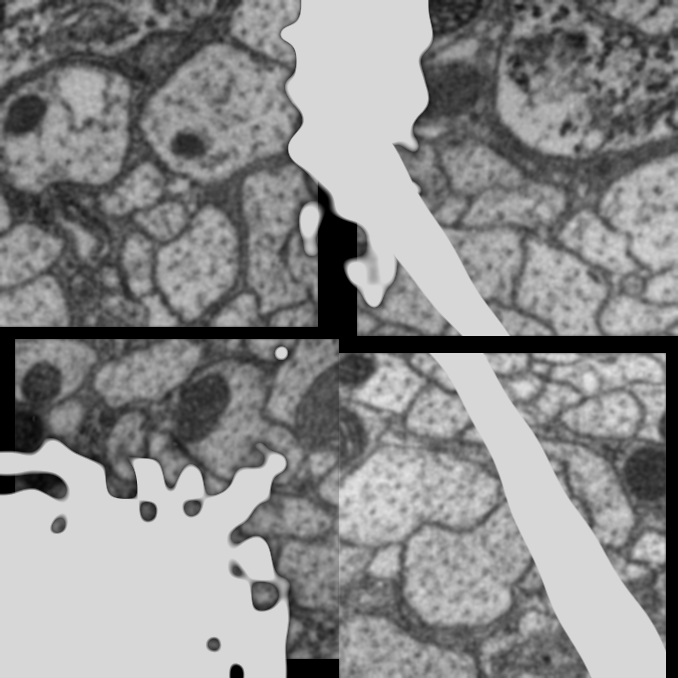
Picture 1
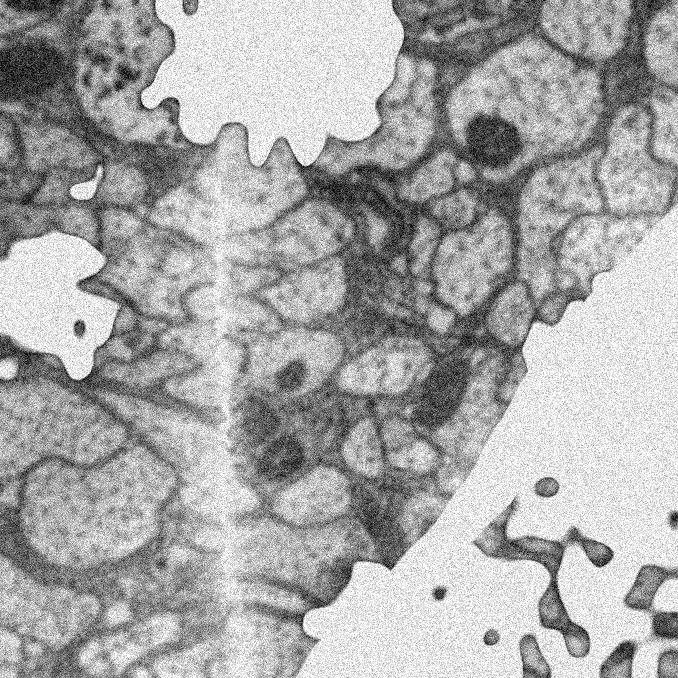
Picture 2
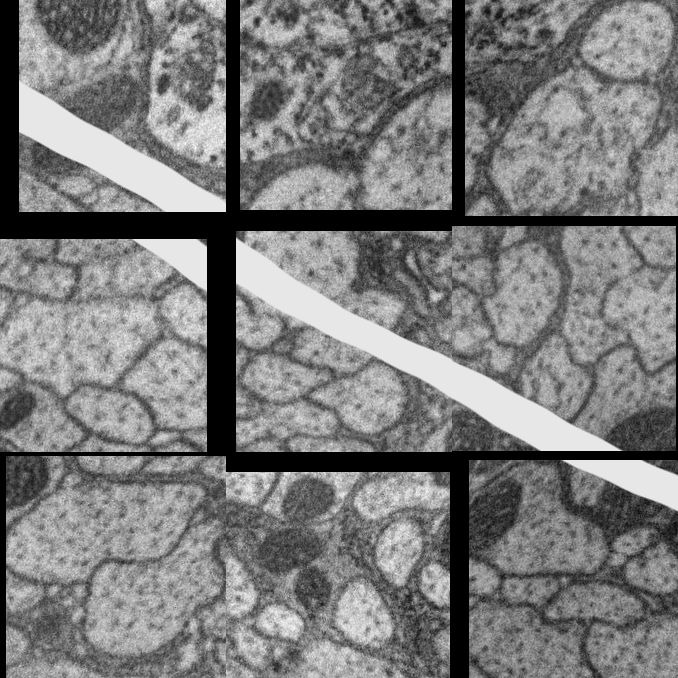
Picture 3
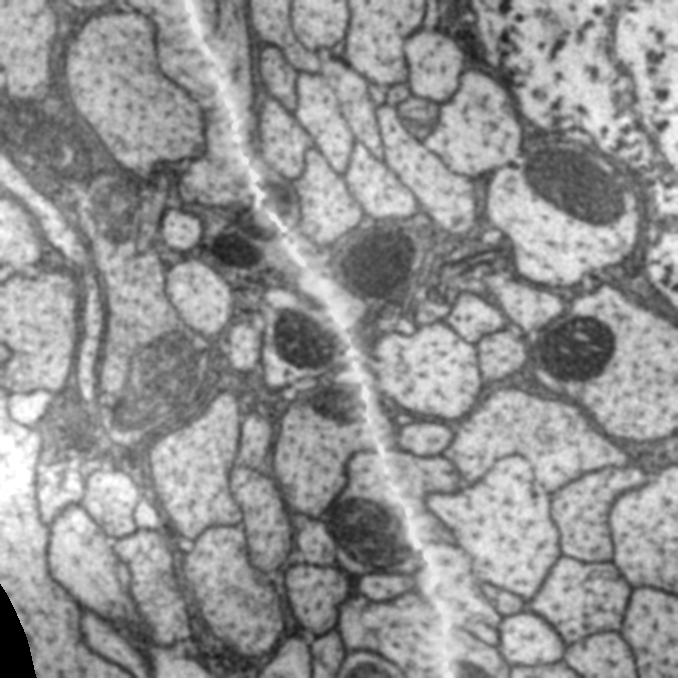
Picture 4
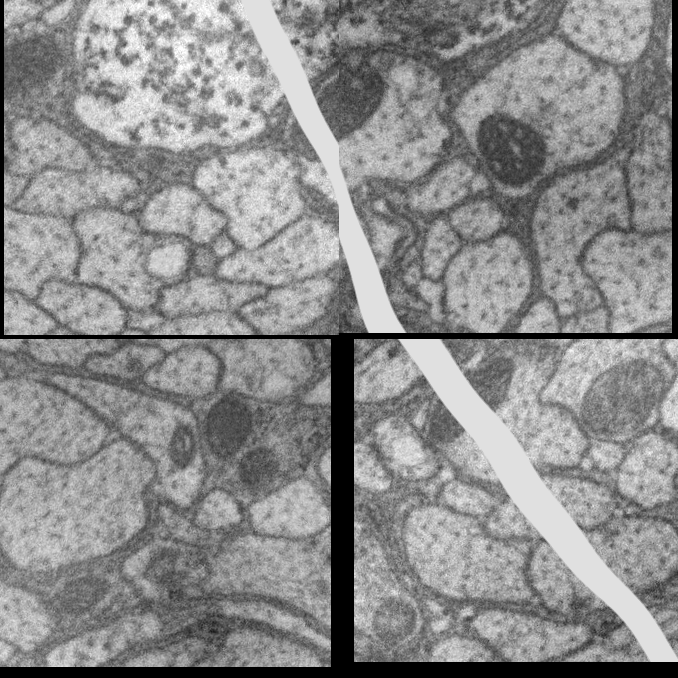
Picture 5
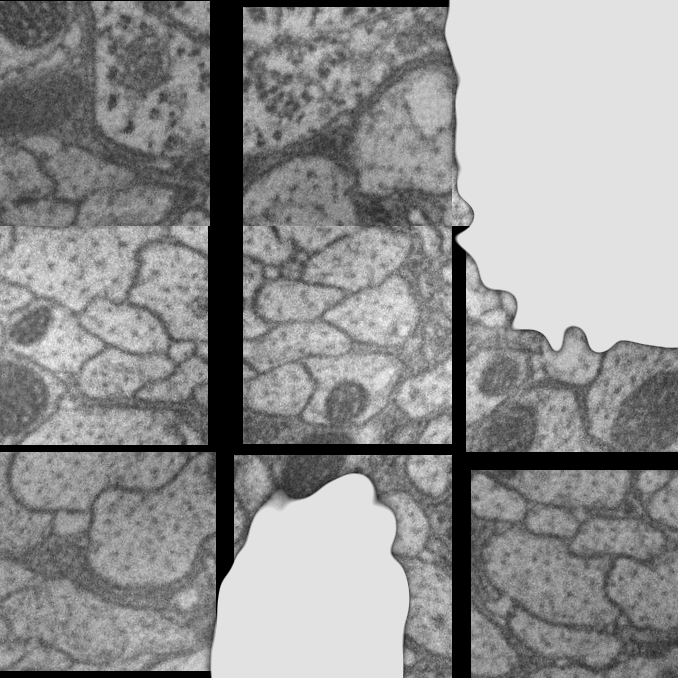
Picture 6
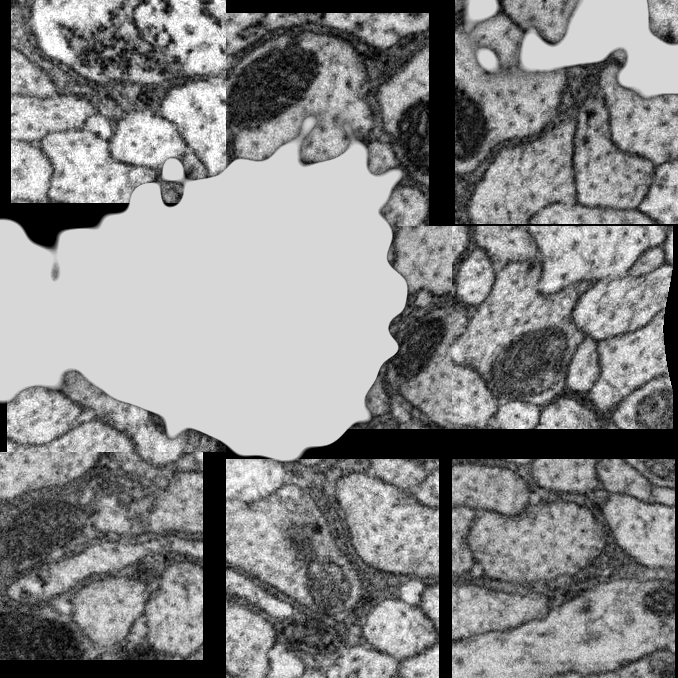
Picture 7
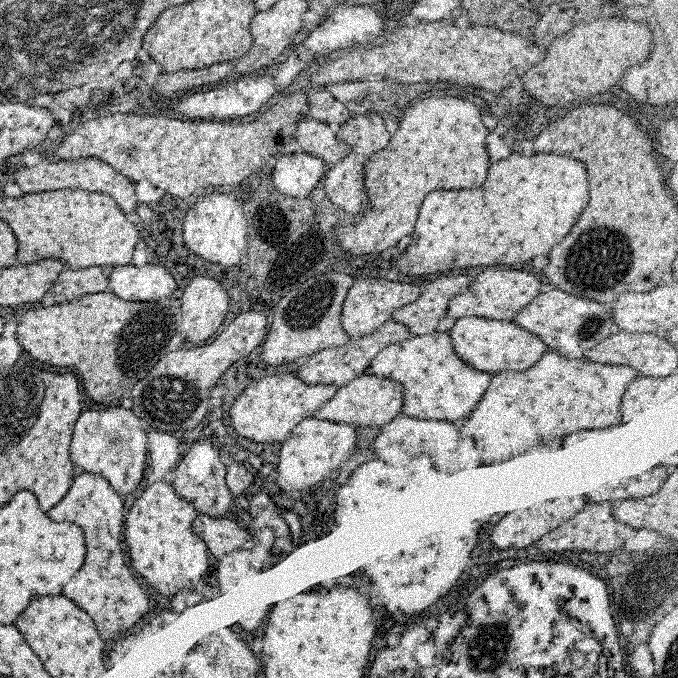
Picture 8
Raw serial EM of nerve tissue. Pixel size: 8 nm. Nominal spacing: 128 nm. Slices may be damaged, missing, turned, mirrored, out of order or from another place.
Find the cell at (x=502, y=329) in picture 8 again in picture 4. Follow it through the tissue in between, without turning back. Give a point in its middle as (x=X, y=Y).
(x=320, y=14)

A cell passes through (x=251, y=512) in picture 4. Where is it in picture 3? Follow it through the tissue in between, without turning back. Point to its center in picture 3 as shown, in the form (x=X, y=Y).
(x=591, y=602)

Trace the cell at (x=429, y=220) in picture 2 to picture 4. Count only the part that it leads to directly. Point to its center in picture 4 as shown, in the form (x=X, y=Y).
(x=472, y=320)

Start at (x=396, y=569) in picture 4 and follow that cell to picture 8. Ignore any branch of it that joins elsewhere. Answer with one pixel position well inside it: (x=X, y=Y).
(x=19, y=421)

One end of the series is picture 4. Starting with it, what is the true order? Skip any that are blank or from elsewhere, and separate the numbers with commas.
4, 7, 5, 2, 1, 6, 3, 8

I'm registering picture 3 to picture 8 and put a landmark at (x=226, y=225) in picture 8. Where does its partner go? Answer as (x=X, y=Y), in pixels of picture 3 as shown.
(x=363, y=617)

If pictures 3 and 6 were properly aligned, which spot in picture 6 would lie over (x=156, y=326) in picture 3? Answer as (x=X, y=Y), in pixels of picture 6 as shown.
(x=176, y=242)

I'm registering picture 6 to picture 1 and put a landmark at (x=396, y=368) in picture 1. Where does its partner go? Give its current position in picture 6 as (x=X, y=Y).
(x=61, y=330)

